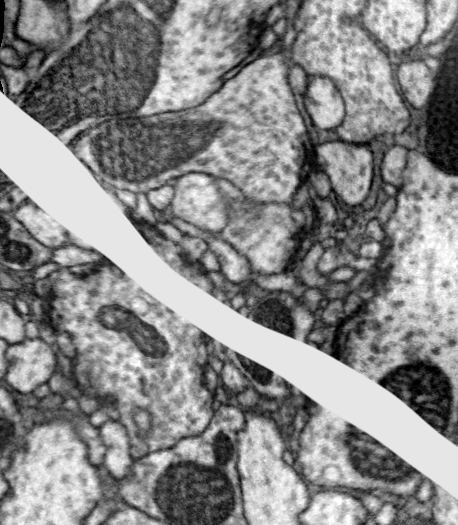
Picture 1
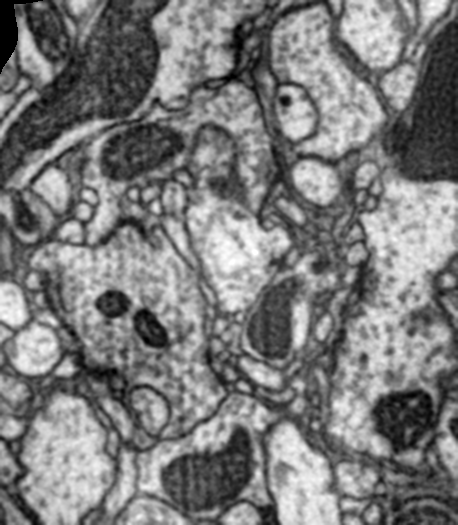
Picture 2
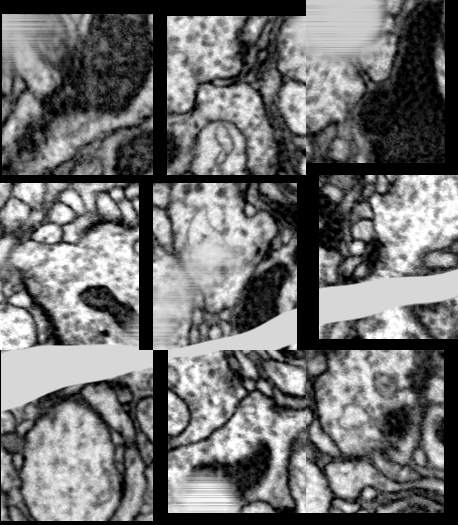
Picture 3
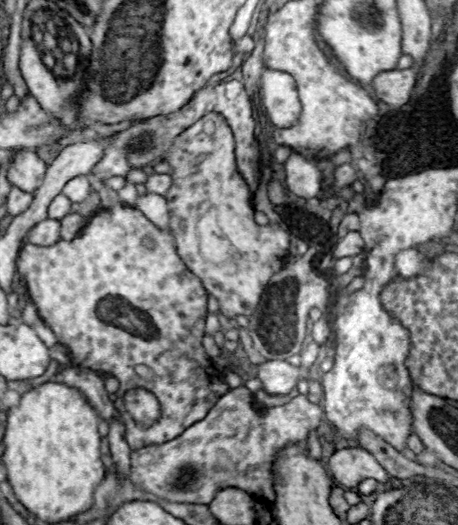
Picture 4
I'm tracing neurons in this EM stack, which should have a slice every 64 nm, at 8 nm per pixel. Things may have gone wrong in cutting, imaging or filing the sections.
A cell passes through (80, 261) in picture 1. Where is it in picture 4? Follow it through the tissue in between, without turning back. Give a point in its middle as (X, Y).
(46, 233)

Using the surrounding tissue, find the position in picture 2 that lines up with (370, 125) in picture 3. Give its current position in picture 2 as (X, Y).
(387, 149)

